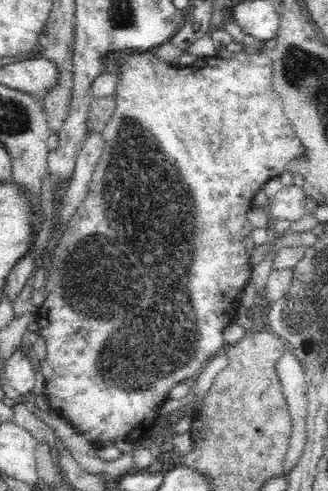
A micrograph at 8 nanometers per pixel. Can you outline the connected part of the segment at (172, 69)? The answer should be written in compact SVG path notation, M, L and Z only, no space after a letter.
M268 50L236 52L228 59L202 57L189 67L164 62L149 51L138 51L122 58L116 74L119 78L114 94L116 106L101 133L105 141L102 157L94 168L86 199L72 214L68 228L54 250L52 266L48 270L50 276L43 288L48 290L48 296L35 309L39 332L47 344L45 362L52 368L52 375L45 378L43 394L56 415L68 420L98 446L113 444L116 439L133 442L149 437L171 388L184 380L192 382L213 357L223 353L226 346L223 329L234 321L242 320L242 291L252 274L252 268L248 266L250 252L242 243L244 238L250 238L254 229L246 213L253 207L252 202L261 188L276 176L280 177L292 161L306 158L302 141L285 115L280 95L273 89L273 62Z

